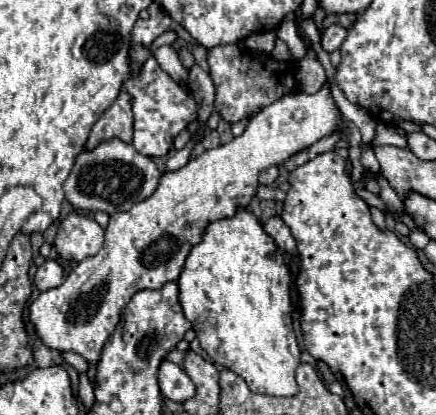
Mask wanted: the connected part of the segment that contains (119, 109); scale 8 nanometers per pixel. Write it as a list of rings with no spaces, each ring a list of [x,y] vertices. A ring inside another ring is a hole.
[[[119,94],[119,98],[115,100],[115,104],[105,110],[101,114],[101,118],[95,122],[89,140],[85,144],[85,150],[93,150],[95,146],[99,146],[101,142],[119,138],[123,142],[131,142],[133,140],[133,118],[131,118],[131,98],[127,98],[127,94]]]

